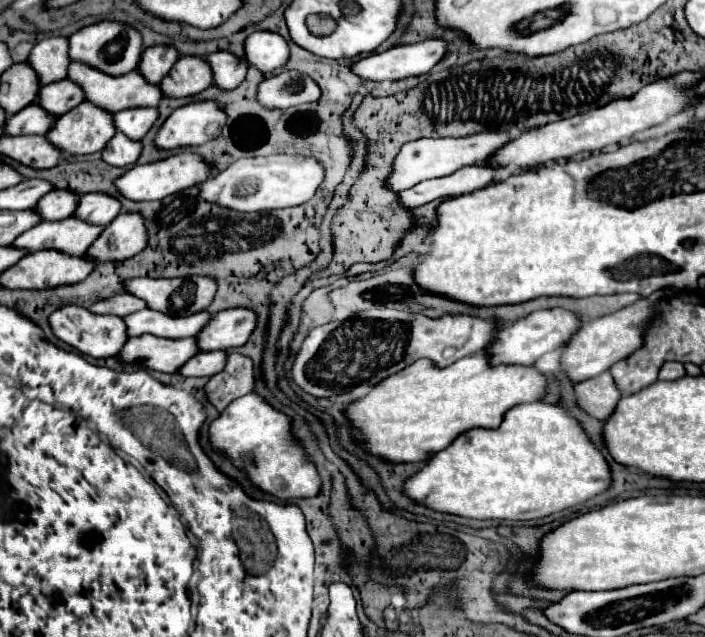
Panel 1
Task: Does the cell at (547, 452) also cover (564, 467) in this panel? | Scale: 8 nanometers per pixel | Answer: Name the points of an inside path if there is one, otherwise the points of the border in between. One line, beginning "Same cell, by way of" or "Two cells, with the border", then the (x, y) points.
Same cell, by way of (552, 465)

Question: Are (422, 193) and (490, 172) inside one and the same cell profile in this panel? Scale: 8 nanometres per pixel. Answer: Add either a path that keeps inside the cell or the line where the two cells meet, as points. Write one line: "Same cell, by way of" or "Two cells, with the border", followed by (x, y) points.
Same cell, by way of (456, 185)

